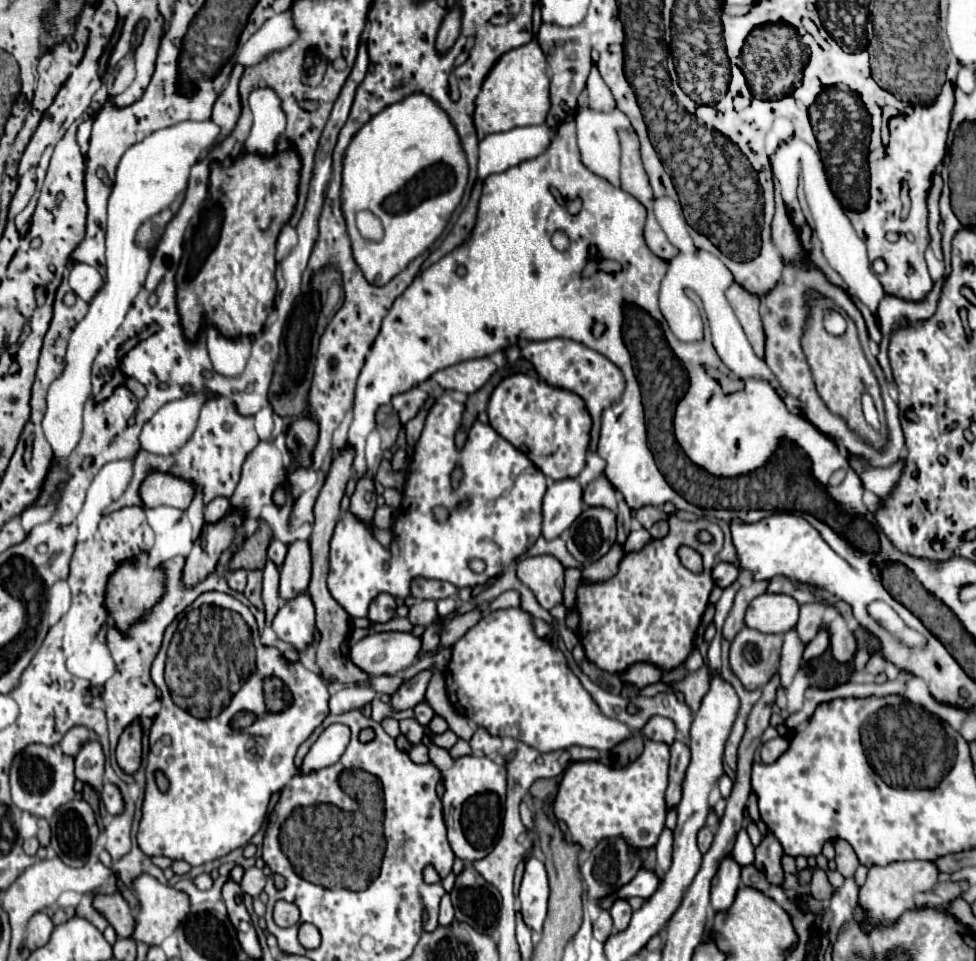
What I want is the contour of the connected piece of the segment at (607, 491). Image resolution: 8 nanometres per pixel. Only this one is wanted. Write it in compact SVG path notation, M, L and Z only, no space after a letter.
M598 476L594 482L590 482L584 488L584 504L586 506L602 506L608 510L616 510L616 498L614 498L614 486L604 478Z

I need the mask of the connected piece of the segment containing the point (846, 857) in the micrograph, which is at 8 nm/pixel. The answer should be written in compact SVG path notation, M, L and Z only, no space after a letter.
M836 840L834 842L834 848L836 848L836 868L838 872L844 876L844 878L852 878L856 868L858 868L858 858L856 858L856 852L852 850L852 846L848 846L848 842L844 840Z

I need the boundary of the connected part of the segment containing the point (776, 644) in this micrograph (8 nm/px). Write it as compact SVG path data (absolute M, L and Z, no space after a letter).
M742 628L730 646L730 670L746 690L762 688L778 670L782 636Z

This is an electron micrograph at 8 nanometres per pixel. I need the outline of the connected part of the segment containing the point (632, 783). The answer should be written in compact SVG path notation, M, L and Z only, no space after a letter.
M646 740L644 752L638 760L630 762L622 770L612 770L600 762L574 762L566 768L560 792L554 802L554 814L558 820L566 822L570 838L582 846L582 850L592 850L602 838L622 836L628 840L630 846L638 850L648 850L656 844L660 832L664 830L666 820L666 786L668 786L668 760L670 760L670 746L666 742L652 742Z

